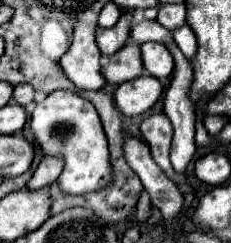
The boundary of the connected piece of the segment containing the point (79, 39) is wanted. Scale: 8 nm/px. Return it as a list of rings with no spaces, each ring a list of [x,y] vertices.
[[[75,22],[73,44],[61,58],[61,66],[69,80],[81,90],[101,90],[107,80],[101,76],[101,52],[93,44],[93,28]]]

